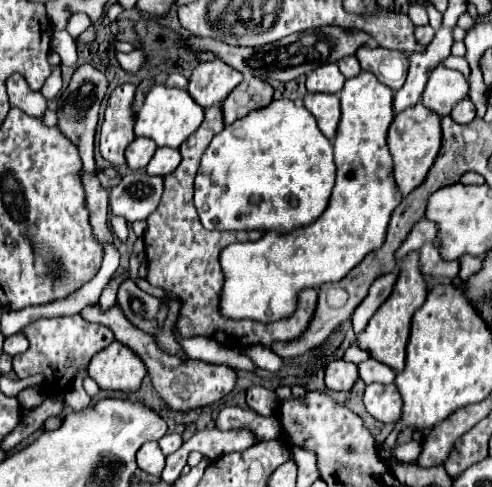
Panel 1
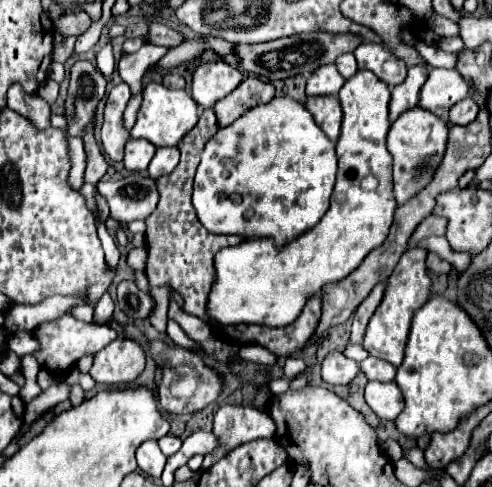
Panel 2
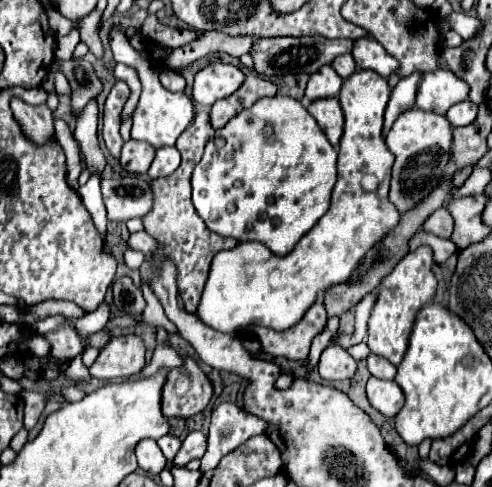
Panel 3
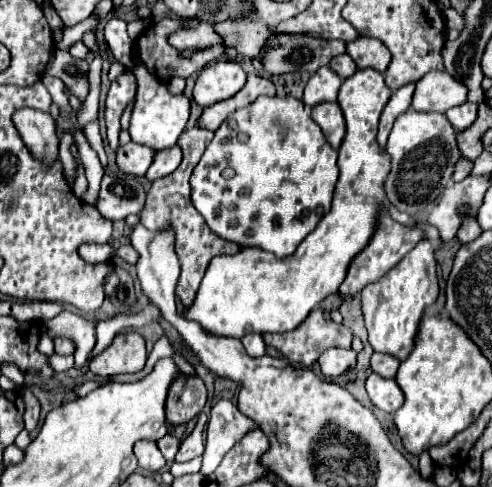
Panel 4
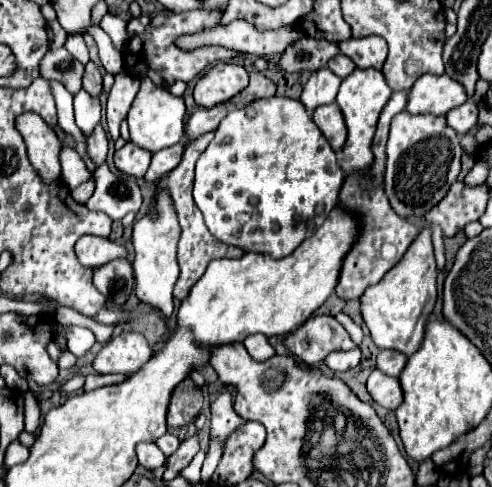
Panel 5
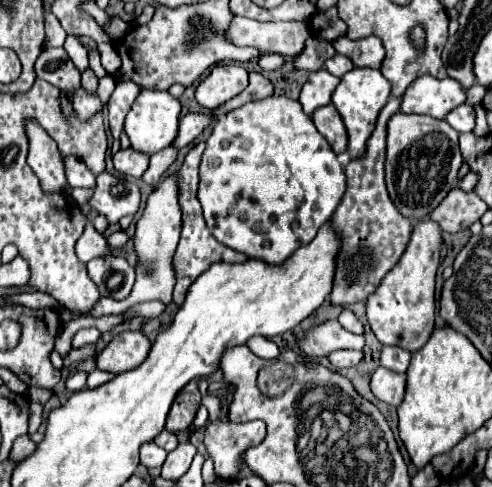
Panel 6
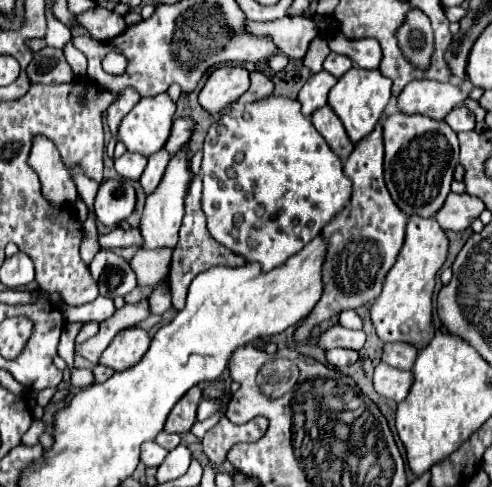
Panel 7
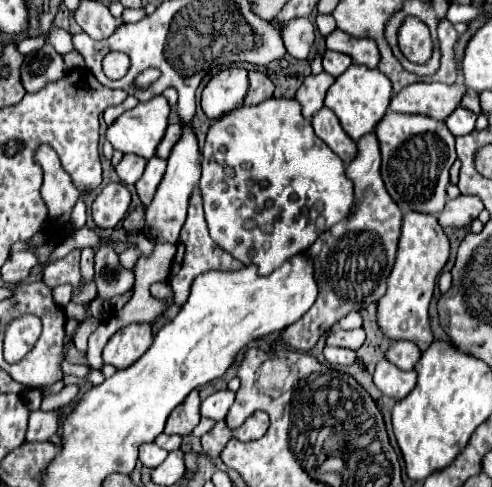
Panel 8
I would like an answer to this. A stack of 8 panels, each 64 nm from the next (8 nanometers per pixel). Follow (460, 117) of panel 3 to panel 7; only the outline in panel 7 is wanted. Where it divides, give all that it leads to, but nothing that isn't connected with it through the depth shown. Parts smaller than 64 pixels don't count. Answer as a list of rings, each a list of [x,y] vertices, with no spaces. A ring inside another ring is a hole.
[[[466,106],[454,108],[454,110],[446,116],[446,122],[450,124],[450,128],[452,128],[454,132],[470,132],[470,130],[474,130],[474,124],[476,124],[474,114],[472,114]]]

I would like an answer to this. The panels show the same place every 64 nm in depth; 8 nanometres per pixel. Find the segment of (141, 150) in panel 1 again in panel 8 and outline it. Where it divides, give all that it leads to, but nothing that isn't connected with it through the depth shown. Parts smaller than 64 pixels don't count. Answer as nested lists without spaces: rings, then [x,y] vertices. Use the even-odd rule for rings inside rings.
[[[126,154],[126,156],[120,160],[120,164],[116,166],[116,172],[118,172],[118,176],[120,176],[122,182],[134,186],[134,184],[140,180],[144,168],[146,168],[146,160],[144,160],[142,156]]]

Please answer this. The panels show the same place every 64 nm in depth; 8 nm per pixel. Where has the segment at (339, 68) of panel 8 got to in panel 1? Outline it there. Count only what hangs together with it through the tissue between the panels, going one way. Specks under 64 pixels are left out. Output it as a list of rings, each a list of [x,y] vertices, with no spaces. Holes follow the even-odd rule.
[[[344,56],[344,60],[340,60],[338,66],[340,66],[340,72],[342,72],[346,78],[354,78],[354,76],[358,76],[360,70],[362,70],[356,56]]]

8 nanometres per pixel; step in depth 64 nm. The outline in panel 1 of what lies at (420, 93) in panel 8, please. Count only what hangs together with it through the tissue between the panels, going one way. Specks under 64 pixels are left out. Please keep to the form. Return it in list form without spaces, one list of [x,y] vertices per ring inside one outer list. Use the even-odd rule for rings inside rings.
[[[446,66],[434,68],[426,90],[422,94],[422,104],[434,110],[440,116],[448,116],[456,102],[468,96],[468,82],[458,70],[450,70]]]

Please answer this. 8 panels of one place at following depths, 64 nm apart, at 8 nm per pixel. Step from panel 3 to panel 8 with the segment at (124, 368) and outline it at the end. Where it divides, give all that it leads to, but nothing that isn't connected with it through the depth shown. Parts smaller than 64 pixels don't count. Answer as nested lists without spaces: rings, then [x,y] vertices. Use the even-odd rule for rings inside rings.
[[[130,324],[118,330],[102,352],[104,364],[112,364],[118,370],[132,366],[152,344],[150,324]]]

